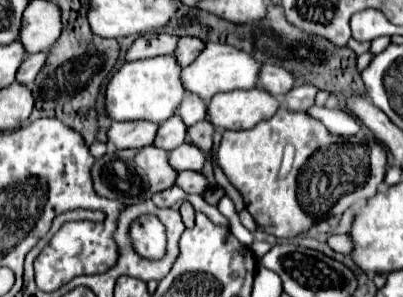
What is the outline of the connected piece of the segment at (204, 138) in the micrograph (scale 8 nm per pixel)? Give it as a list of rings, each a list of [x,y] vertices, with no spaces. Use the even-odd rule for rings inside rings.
[[[206,120],[194,124],[186,130],[186,140],[194,142],[194,146],[198,146],[206,156],[212,150],[212,138],[214,138],[214,126],[210,126],[210,122],[206,122]]]

